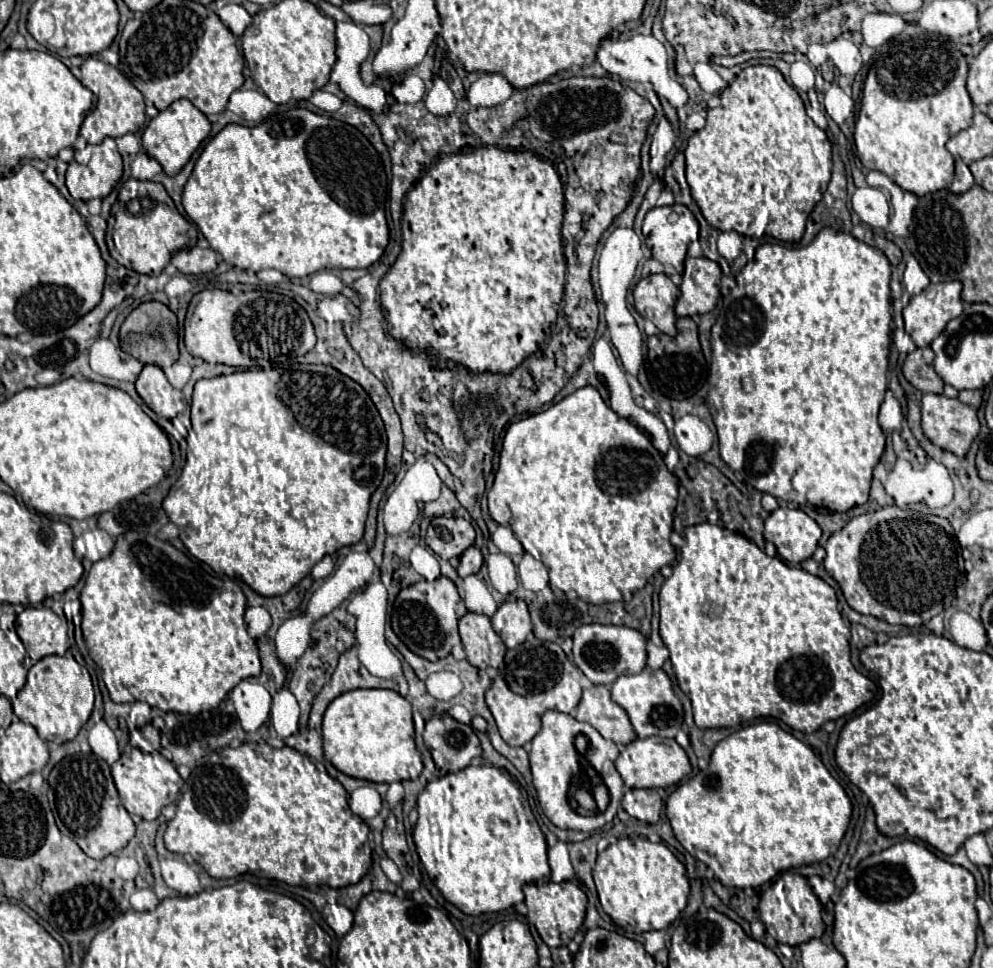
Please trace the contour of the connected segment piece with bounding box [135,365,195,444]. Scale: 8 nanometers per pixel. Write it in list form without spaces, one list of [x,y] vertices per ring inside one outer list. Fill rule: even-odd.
[[[145,365],[135,387],[139,397],[155,415],[171,420],[175,415],[183,413],[183,424],[188,430],[187,443],[195,439],[190,420],[190,404],[186,402],[181,390],[171,387],[165,373],[157,365]]]

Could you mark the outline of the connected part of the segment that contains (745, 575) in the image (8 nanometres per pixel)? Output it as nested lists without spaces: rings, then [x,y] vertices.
[[[699,523],[699,525],[691,525],[685,529],[685,547],[681,549],[681,561],[679,565],[673,569],[673,575],[669,579],[665,579],[661,593],[659,593],[660,622],[659,632],[663,643],[669,649],[669,659],[673,665],[673,673],[677,677],[677,683],[681,687],[681,691],[691,699],[693,703],[693,717],[697,727],[701,729],[715,729],[715,727],[737,727],[743,723],[749,723],[753,719],[761,719],[761,717],[771,717],[777,719],[781,723],[785,723],[787,727],[795,729],[795,731],[803,731],[803,733],[813,733],[817,729],[821,729],[823,723],[839,719],[843,715],[853,713],[855,709],[859,709],[861,705],[865,705],[869,699],[873,699],[873,695],[877,693],[877,685],[861,675],[851,659],[849,659],[849,627],[843,623],[841,613],[837,609],[837,595],[835,591],[819,577],[797,569],[797,567],[789,567],[785,561],[769,557],[765,551],[761,551],[753,541],[745,539],[741,533],[729,531],[725,527],[719,525],[711,525],[711,523]]]

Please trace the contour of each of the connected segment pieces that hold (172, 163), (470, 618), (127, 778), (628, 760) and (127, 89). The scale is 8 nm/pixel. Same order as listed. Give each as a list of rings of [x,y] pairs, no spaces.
[[[179,99],[149,121],[147,129],[143,131],[143,149],[151,159],[159,161],[165,175],[173,177],[189,161],[193,151],[209,137],[209,133],[211,133],[209,119],[199,109],[195,109],[189,99]]]
[[[467,613],[459,619],[459,635],[467,653],[467,661],[477,669],[500,668],[507,647],[497,637],[487,615]]]
[[[133,749],[131,753],[121,753],[119,761],[115,761],[111,765],[111,773],[113,773],[113,779],[115,779],[123,807],[131,815],[137,815],[137,817],[147,819],[147,821],[157,819],[165,805],[175,803],[177,795],[185,783],[181,779],[181,775],[177,773],[175,765],[169,759],[165,759],[159,751],[143,753],[139,749]]]
[[[647,737],[647,739],[631,741],[629,745],[625,745],[621,749],[619,757],[615,759],[615,767],[617,767],[625,787],[629,787],[629,789],[669,787],[669,785],[679,783],[683,777],[687,777],[691,773],[691,765],[689,765],[685,751],[677,745],[675,739],[663,739],[663,737]]]
[[[87,57],[81,65],[81,83],[97,95],[97,107],[85,117],[81,125],[81,135],[87,143],[99,143],[105,137],[121,137],[125,133],[135,133],[145,123],[145,101],[143,95],[109,63],[97,57]]]

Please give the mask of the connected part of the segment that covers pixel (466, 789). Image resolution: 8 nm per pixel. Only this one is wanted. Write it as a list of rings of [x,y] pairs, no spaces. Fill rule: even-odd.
[[[493,765],[465,767],[459,773],[429,781],[419,793],[417,813],[419,821],[413,829],[413,841],[419,859],[441,895],[463,913],[481,915],[509,909],[523,901],[521,887],[525,883],[549,881],[545,835],[541,833],[520,787],[503,769]]]

